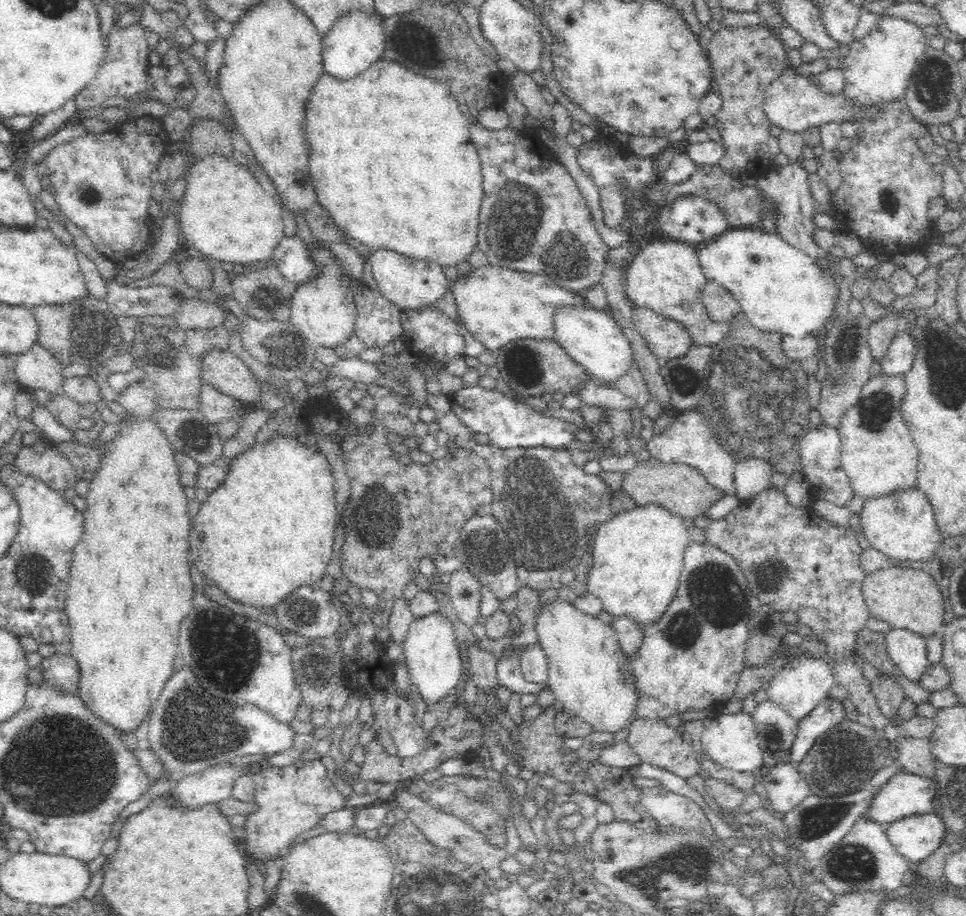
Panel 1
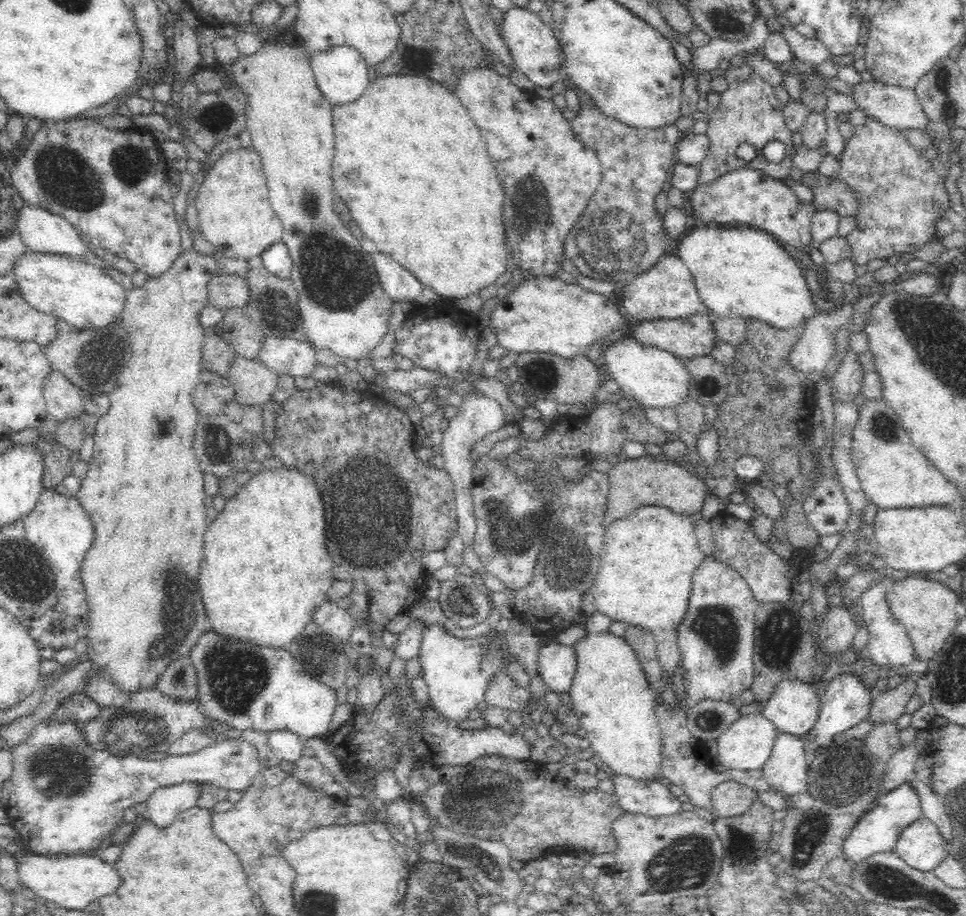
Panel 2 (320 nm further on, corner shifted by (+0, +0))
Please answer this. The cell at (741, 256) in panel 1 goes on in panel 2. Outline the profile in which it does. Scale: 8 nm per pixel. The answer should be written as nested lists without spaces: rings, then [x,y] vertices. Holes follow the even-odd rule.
[[[704,226],[680,240],[677,254],[684,258],[700,298],[710,311],[759,319],[786,330],[817,312],[804,272],[783,245],[773,234],[748,226]]]

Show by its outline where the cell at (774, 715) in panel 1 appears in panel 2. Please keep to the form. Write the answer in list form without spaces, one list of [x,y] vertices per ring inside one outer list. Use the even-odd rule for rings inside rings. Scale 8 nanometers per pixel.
[[[777,731],[770,756],[760,769],[771,788],[787,796],[807,792],[809,760],[801,735]]]

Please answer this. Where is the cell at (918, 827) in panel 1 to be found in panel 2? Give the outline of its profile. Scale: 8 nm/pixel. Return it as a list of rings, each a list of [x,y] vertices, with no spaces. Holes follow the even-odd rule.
[[[922,816],[904,827],[893,852],[910,867],[933,871],[949,855],[949,847],[942,839],[936,823]]]

